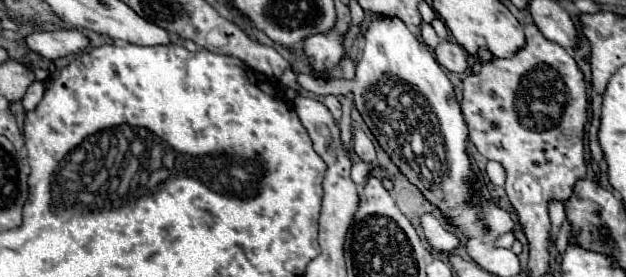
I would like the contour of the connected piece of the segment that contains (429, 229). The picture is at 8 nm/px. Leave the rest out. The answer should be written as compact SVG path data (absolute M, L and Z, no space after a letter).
M425 214L421 218L421 226L423 226L423 234L425 240L431 244L431 248L439 254L449 254L455 246L457 246L457 238L455 234L447 232L441 222L437 218L433 218L431 214Z

